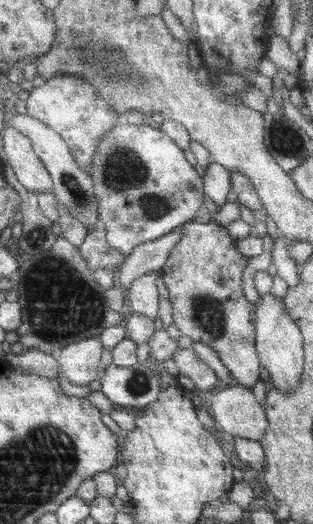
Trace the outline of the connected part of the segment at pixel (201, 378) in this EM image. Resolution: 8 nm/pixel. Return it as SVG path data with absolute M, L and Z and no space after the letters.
M183 342L176 352L174 361L180 368L182 380L188 381L193 388L201 391L212 391L218 385L215 369L206 363L187 342Z

